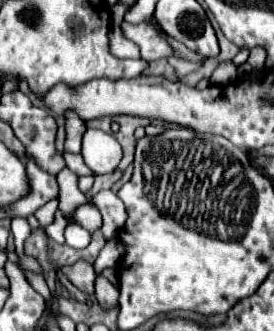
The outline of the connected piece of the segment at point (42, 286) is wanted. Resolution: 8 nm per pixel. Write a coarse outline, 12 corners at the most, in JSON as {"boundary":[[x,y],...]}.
{"boundary":[[23,269],[31,286],[46,301],[51,294],[43,276]]}

